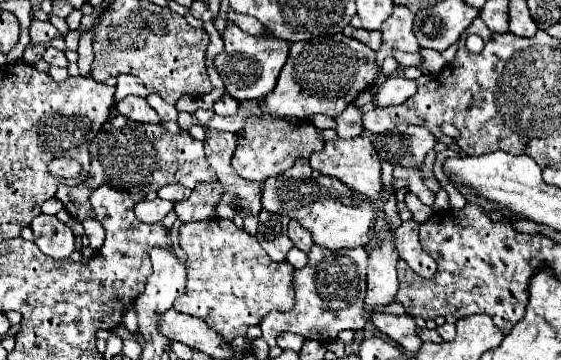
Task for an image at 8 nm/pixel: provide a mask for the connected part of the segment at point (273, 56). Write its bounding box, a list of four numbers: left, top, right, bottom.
[214,25,290,101]

